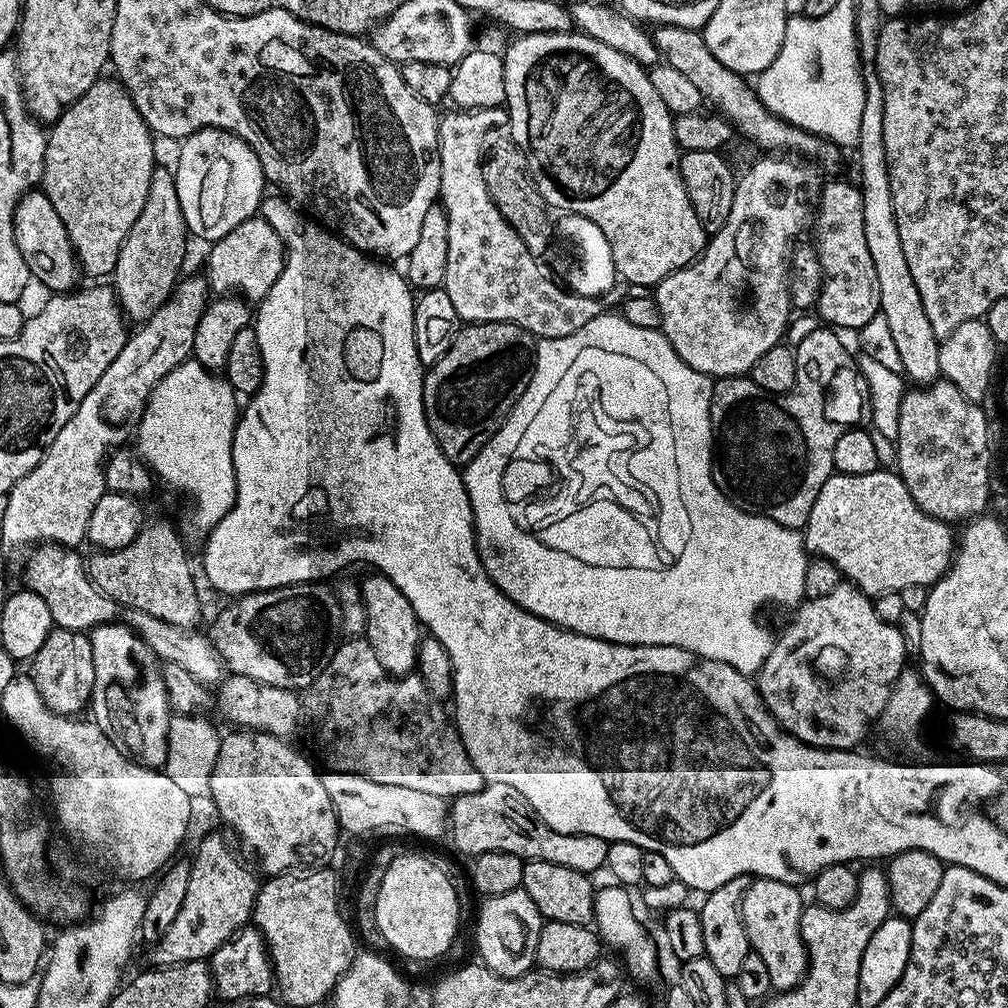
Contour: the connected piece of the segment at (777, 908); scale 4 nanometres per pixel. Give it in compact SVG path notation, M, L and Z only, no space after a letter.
M762 876L749 883L740 903L740 917L742 926L746 926L749 949L766 961L766 971L776 992L797 988L808 969L808 951L800 933L800 916L804 913L806 900L800 897L800 891L795 884Z

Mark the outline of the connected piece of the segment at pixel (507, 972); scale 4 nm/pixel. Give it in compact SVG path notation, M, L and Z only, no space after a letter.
M519 887L510 890L510 894L489 896L481 904L484 905L481 906L480 913L476 916L476 948L480 951L479 959L490 970L494 970L494 974L506 978L518 978L533 971L538 950L538 934L544 928L546 921L540 915L538 906L534 906L530 894L526 894L523 887Z

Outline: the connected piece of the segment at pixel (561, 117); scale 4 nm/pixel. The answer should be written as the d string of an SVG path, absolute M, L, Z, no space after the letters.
M579 30L570 32L543 32L542 34L520 34L516 41L507 45L504 57L504 77L506 78L506 109L508 120L512 123L512 140L525 152L528 161L526 167L532 173L532 181L549 209L560 208L561 213L582 215L594 222L605 234L613 254L614 266L621 277L624 276L632 284L649 284L655 286L665 280L672 272L685 268L704 251L706 233L702 222L698 222L698 214L694 214L694 206L684 189L680 173L680 157L682 149L676 144L672 129L673 113L668 111L666 102L658 98L658 90L654 90L652 77L638 62L626 58L626 54L618 54L611 46L598 42L598 38L590 38Z

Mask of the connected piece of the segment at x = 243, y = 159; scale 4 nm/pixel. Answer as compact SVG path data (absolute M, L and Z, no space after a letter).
M199 128L179 141L178 148L174 179L184 221L193 237L215 242L261 211L264 171L245 140L220 128Z

